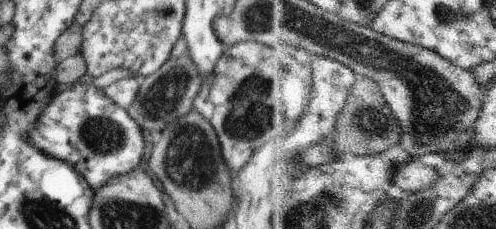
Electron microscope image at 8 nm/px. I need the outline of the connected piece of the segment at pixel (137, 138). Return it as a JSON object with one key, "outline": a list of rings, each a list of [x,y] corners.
{"outline":[[[76,81],[72,88],[62,91],[50,100],[48,109],[40,113],[36,125],[32,125],[32,129],[26,133],[26,141],[32,147],[40,149],[42,153],[72,165],[92,189],[100,189],[102,185],[106,185],[110,177],[138,169],[145,153],[144,137],[140,125],[136,125],[136,121],[126,113],[126,110],[116,106],[102,89],[80,81]]]}

